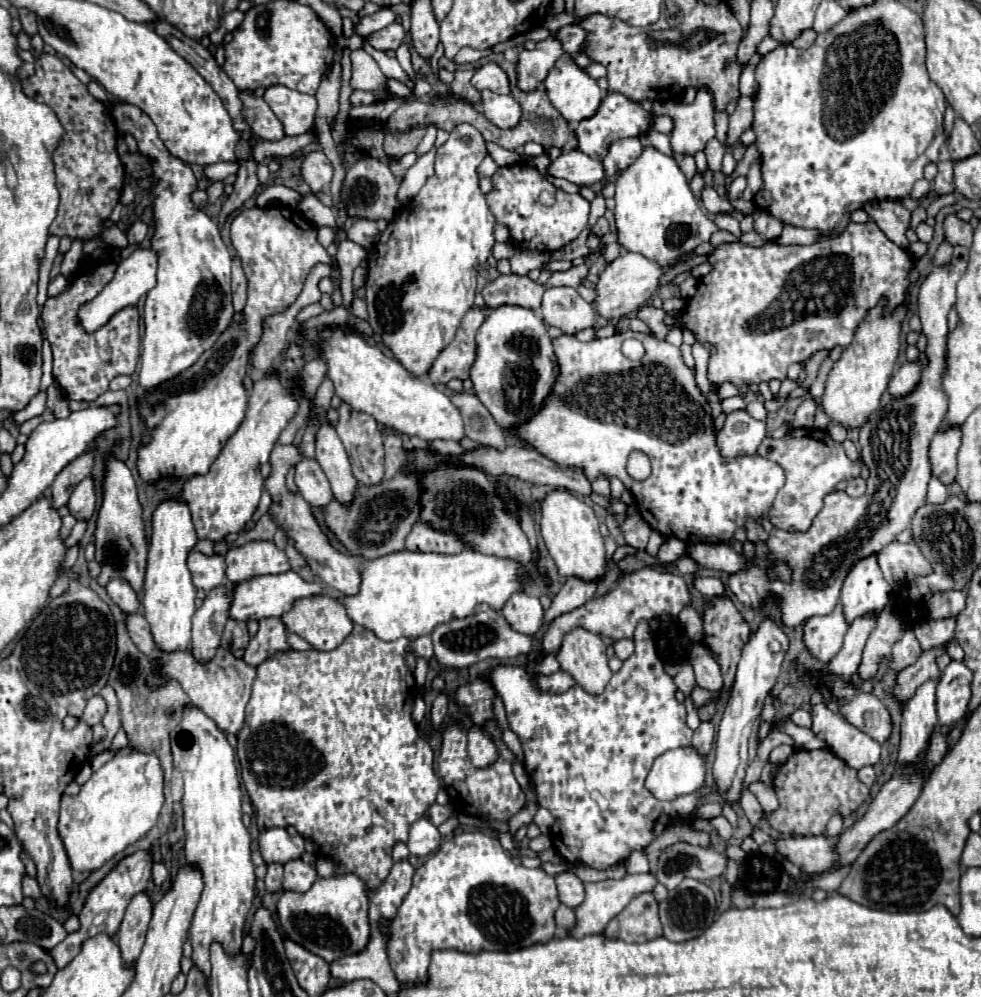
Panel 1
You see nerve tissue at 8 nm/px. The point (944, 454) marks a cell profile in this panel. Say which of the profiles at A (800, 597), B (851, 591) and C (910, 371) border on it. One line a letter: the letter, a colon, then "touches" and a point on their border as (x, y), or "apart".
A: touches (928, 450)
B: apart
C: apart

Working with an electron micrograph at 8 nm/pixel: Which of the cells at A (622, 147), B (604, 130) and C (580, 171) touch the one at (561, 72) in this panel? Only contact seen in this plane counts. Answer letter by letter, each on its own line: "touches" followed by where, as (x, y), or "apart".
A: apart
B: touches (593, 113)
C: apart

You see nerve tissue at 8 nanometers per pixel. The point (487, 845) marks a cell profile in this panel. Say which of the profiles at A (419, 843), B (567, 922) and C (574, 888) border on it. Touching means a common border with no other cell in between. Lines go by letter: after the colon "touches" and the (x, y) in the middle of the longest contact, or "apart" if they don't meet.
A: touches (435, 851)
B: touches (554, 918)
C: touches (556, 889)

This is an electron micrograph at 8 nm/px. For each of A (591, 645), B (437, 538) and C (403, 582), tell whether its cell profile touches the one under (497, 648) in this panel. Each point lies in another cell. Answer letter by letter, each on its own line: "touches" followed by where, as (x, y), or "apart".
A: apart
B: apart
C: touches (464, 616)

